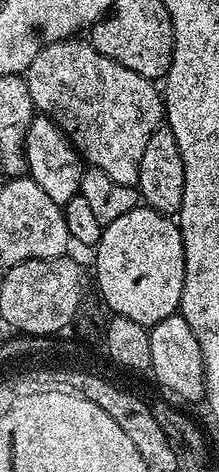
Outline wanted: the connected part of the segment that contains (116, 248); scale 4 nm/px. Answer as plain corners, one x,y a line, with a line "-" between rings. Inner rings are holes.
145,206
128,210
128,214
103,227
102,237
93,256
94,268
98,271
98,292
102,295
103,302
111,308
109,311
113,315
132,318
132,322
153,326
164,322
164,318
175,315
181,309
184,290
184,242
182,231
171,217

